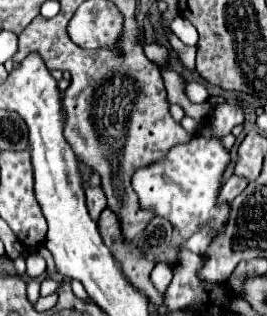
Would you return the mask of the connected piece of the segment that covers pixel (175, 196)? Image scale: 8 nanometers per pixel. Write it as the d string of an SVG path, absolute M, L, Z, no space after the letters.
M239 104L215 106L211 118L207 118L205 122L211 132L209 138L197 132L187 144L173 146L161 162L139 168L133 174L133 190L139 196L141 208L147 208L155 216L161 216L171 222L171 226L179 230L183 240L189 240L203 228L209 228L211 240L223 234L229 220L229 202L219 204L217 198L221 190L223 172L231 162L231 154L221 144L221 138L227 136L237 124L243 124L243 120L245 114Z

